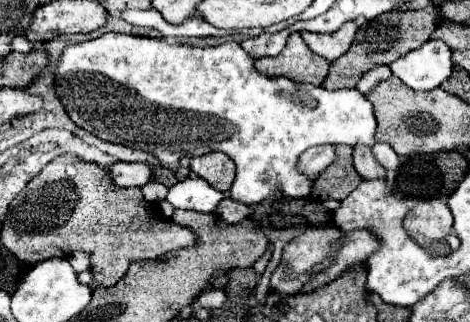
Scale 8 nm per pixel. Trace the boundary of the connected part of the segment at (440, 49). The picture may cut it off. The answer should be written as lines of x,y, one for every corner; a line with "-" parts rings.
426,41
389,67
392,74
414,91
430,91
440,87
452,75
450,47
438,41

